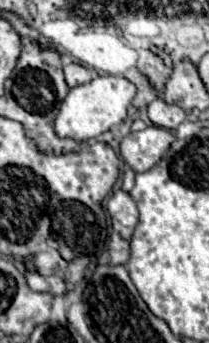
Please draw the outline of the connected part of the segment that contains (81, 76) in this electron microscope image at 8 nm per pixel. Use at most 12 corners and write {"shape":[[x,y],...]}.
{"shape":[[75,62],[65,64],[69,88],[87,84],[97,76]]}

